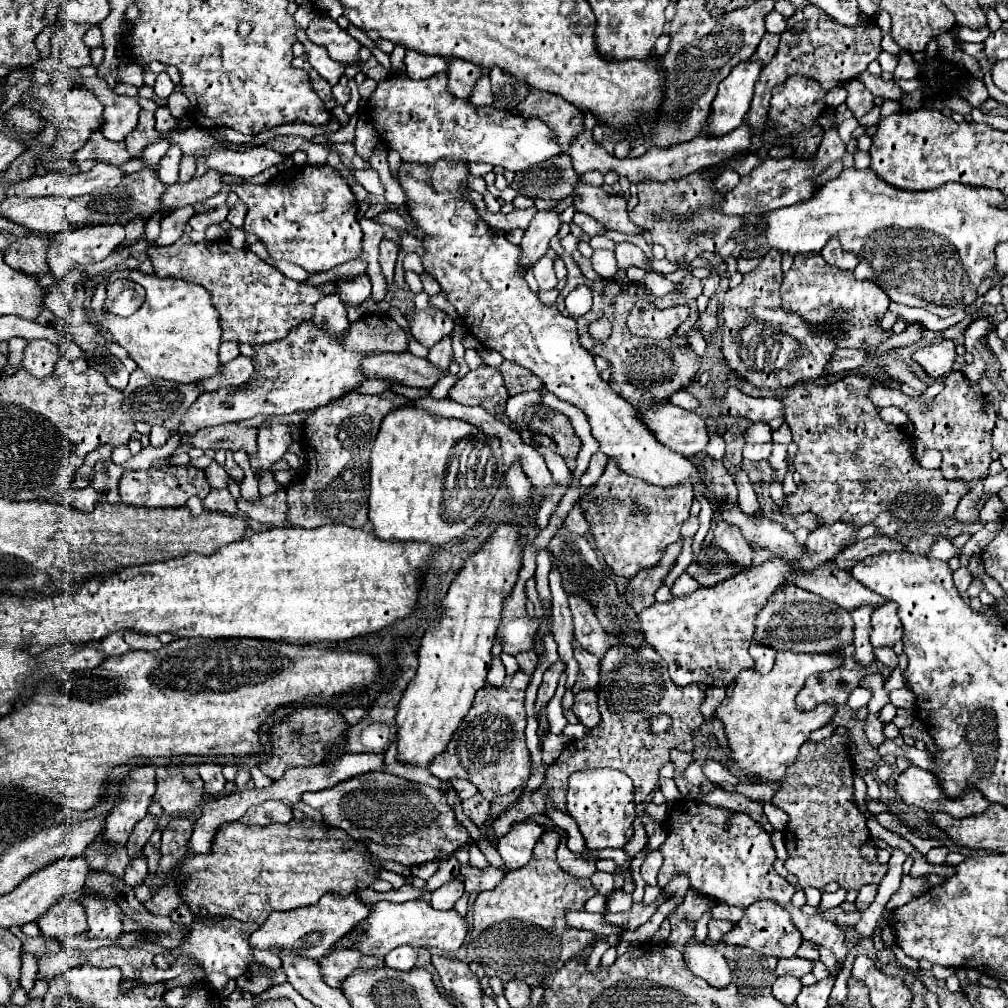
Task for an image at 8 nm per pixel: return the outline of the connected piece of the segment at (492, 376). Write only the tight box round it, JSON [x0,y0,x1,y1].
[448,364,508,414]

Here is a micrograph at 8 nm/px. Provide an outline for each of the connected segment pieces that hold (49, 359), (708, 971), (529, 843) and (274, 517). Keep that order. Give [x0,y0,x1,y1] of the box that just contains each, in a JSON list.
[[22,340,60,378],[684,940,732,988],[496,822,544,870],[238,490,286,524]]

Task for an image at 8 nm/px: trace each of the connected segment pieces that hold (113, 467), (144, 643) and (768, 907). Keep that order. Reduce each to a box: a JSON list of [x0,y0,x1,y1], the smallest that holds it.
[[90,460,122,504],[122,632,162,650],[722,900,802,958]]

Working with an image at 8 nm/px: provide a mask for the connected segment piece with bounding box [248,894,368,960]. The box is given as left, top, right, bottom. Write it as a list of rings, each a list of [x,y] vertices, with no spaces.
[[[326,894],[320,898],[316,906],[306,906],[306,908],[294,908],[288,912],[272,912],[268,920],[250,934],[248,942],[252,948],[260,950],[270,950],[274,954],[280,954],[282,950],[294,950],[296,954],[312,960],[320,960],[326,956],[332,946],[344,938],[360,920],[368,916],[368,906],[364,906],[354,894],[348,898],[338,898],[332,894]]]

